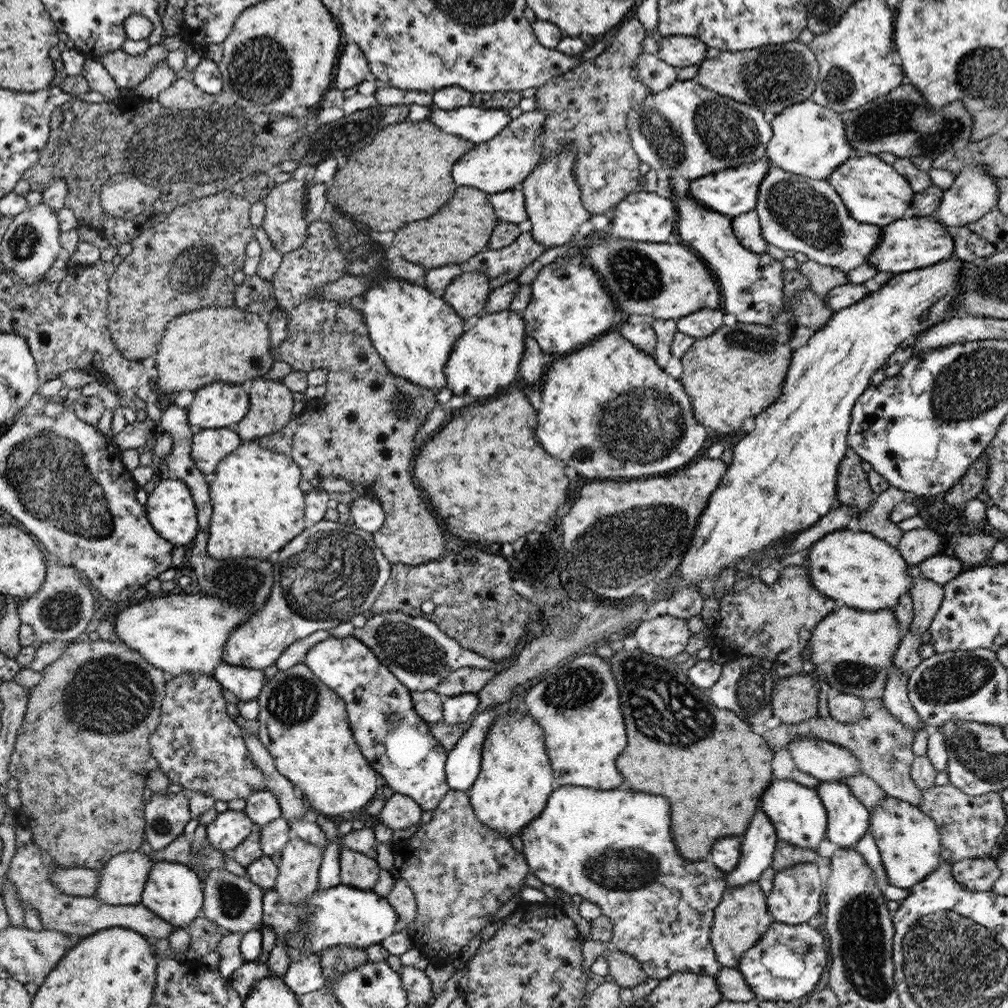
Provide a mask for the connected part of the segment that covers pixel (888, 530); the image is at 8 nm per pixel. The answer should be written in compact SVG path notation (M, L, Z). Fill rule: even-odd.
M892 486L881 492L865 514L859 517L860 531L872 533L876 538L898 548L904 532L889 519L889 514L896 504L905 500L904 496L906 491Z

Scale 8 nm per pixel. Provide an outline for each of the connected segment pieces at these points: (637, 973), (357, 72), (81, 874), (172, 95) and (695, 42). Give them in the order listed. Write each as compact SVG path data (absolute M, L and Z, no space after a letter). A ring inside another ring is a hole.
M614 946L604 954L608 961L609 974L620 988L634 988L646 982L649 975L642 968L642 965L630 954L622 952Z
M346 41L336 69L335 87L344 91L352 86L360 85L369 68L370 63L367 61L363 49L355 42Z
M56 867L51 871L52 882L61 891L76 897L94 897L100 884L99 871L88 867Z
M180 78L174 82L174 85L170 86L164 90L164 92L158 95L157 101L164 107L176 107L184 108L186 110L194 109L207 109L210 107L219 107L222 106L218 102L218 94L211 95L210 93L204 92L201 88L198 88L196 84L190 80L190 78Z
M668 36L660 43L658 56L668 65L681 69L699 65L704 59L707 46L699 38Z

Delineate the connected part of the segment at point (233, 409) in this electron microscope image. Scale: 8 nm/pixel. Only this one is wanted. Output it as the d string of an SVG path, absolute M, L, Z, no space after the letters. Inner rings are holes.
M212 382L199 388L187 408L188 423L195 430L237 426L248 413L248 394L240 385Z

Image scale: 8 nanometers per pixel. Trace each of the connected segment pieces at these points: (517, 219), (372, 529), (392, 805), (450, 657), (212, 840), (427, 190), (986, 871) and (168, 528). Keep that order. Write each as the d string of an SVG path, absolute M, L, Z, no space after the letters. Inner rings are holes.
M520 187L493 194L490 196L490 201L502 223L527 226L529 214L526 207L526 195Z
M371 495L358 496L349 505L351 508L351 524L355 524L360 530L370 534L379 532L386 521L386 514L378 499Z
M404 794L394 795L390 799L384 800L377 807L377 821L382 822L392 831L404 830L418 824L422 816L422 807L414 799Z
M392 611L379 615L367 614L367 622L362 628L355 628L351 635L367 643L381 663L385 663L399 678L409 691L435 691L436 687L452 671L462 667L492 669L496 661L492 661L477 652L466 650L460 643L450 638L437 624L427 618L408 616L400 611Z
M226 810L210 822L206 828L207 840L212 847L222 852L236 849L243 844L256 829L251 817L244 811Z
M427 119L392 124L369 139L366 148L347 155L346 164L338 169L332 185L327 187L327 202L338 206L339 210L346 211L351 218L358 219L370 231L396 232L406 222L430 218L442 204L448 202L448 198L452 198L456 184L450 172L459 158L475 146L476 143L471 140L460 135L448 134Z
M968 858L951 863L951 874L968 890L978 893L991 892L1000 876L995 858Z
M171 477L162 479L159 484L148 493L146 508L151 517L151 525L158 530L158 533L168 542L176 543L177 546L184 546L199 534L199 522L196 522L197 503L191 494L190 487L187 483L180 481L178 478Z

